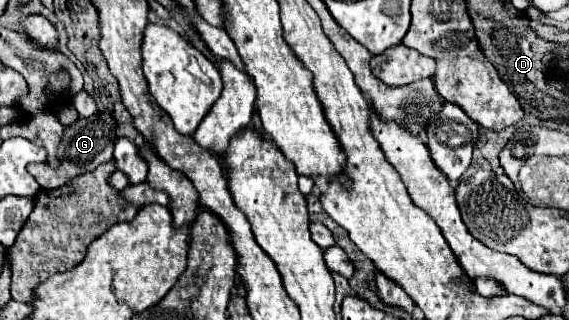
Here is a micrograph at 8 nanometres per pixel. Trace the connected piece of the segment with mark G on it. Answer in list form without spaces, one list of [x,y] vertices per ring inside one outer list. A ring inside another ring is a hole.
[[[93,114],[89,118],[77,118],[71,126],[63,130],[63,138],[57,148],[59,166],[51,168],[49,164],[29,164],[27,172],[41,184],[43,190],[53,190],[57,186],[63,186],[71,178],[95,170],[99,164],[109,162],[115,146],[115,120],[109,114]]]

